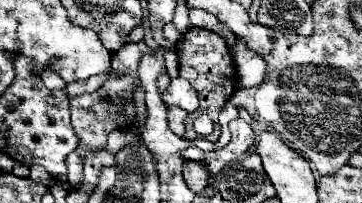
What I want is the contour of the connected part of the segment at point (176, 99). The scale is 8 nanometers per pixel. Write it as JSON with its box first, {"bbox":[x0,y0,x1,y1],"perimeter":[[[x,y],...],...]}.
{"bbox":[163,78,199,112],"perimeter":[[[173,78],[171,80],[169,88],[163,92],[163,102],[171,104],[171,106],[179,106],[179,108],[183,108],[187,112],[195,112],[197,106],[199,106],[197,92],[183,78]]]}

